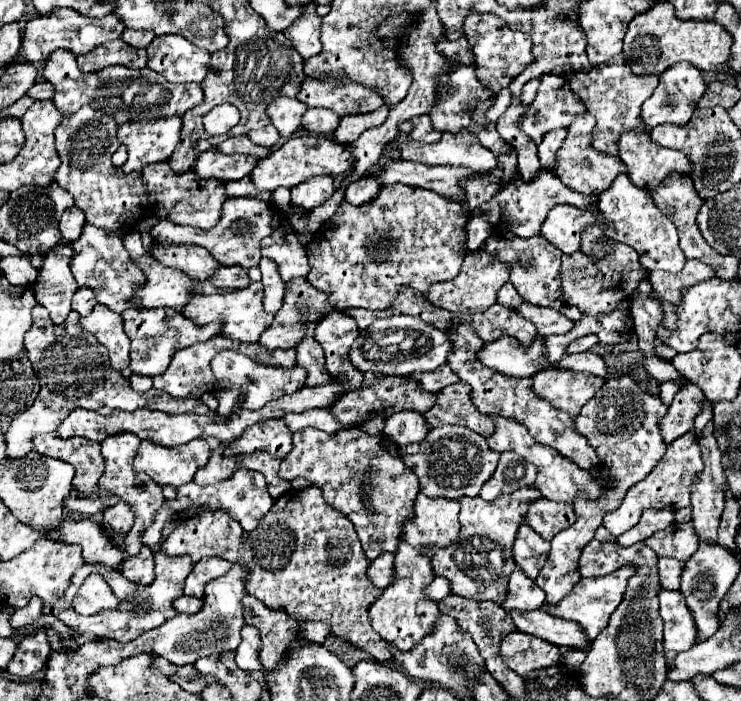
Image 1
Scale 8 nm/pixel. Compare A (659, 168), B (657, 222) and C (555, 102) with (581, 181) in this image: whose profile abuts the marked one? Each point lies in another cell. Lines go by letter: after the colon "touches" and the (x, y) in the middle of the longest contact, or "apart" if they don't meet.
A: touches (624, 163)
B: touches (612, 184)
C: touches (576, 118)

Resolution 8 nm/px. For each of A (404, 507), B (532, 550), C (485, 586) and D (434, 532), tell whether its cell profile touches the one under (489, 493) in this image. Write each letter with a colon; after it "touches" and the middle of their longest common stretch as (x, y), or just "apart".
A: apart
B: apart
C: touches (505, 494)
D: apart

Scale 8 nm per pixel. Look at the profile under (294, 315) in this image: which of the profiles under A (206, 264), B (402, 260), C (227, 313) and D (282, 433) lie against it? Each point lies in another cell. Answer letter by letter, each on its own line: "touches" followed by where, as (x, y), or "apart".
A: apart
B: touches (322, 290)
C: touches (267, 328)
D: apart

